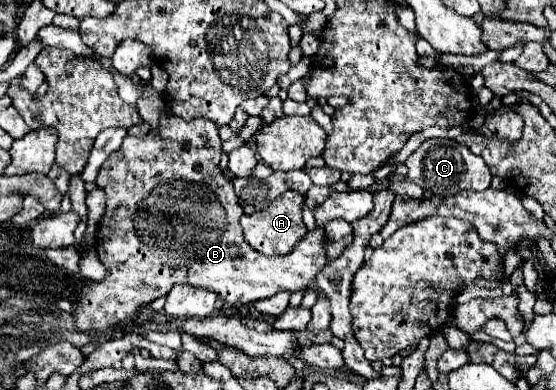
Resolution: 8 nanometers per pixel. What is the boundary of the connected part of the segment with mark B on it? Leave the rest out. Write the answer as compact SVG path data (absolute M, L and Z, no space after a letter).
M164 115L160 125L150 129L144 139L128 135L122 147L110 153L110 157L102 163L96 185L106 193L106 213L98 225L96 251L106 267L106 277L78 287L74 309L78 331L106 331L108 327L130 319L142 305L152 303L160 295L168 295L170 287L176 283L208 287L230 305L246 305L272 297L280 291L302 291L316 279L324 265L328 265L324 229L320 227L308 231L292 255L264 257L244 243L240 231L240 217L244 209L238 203L232 183L224 179L218 167L220 145L218 125L210 119L184 121L176 115Z

